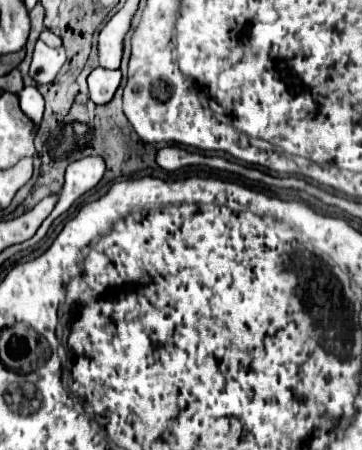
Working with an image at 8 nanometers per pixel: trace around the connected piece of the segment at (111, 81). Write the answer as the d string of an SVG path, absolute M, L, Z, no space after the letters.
M99 66L89 74L87 82L91 100L95 104L107 104L121 84L121 70L103 70Z

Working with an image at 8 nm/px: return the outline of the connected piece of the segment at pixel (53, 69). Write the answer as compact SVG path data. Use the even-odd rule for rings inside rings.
M37 40L35 50L33 50L33 60L31 60L31 70L29 76L37 84L47 84L53 82L55 74L61 70L65 62L65 50L61 48L49 48L41 40Z

